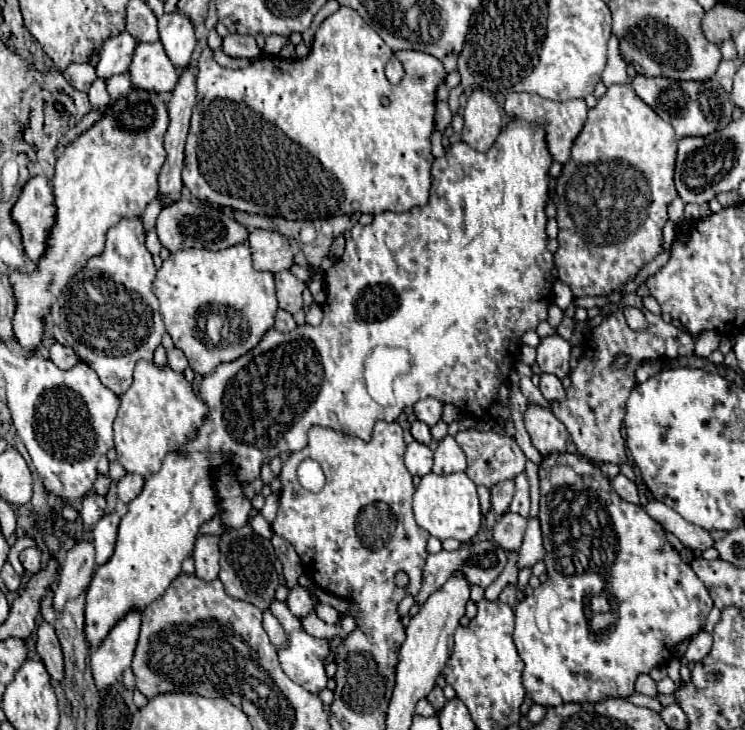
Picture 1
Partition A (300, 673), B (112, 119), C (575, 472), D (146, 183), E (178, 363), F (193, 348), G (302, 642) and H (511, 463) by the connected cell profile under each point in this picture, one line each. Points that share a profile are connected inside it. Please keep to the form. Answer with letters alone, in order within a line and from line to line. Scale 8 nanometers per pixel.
A G
B D
C
E
F
H

